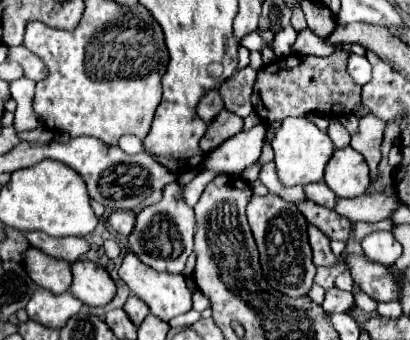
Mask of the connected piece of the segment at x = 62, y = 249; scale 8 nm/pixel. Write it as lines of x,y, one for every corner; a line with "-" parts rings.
28,232
26,238
30,246
40,248
44,254
62,258
66,262
76,262
90,250
90,242
86,238
76,238
76,236
52,238
52,236
46,236
44,232

